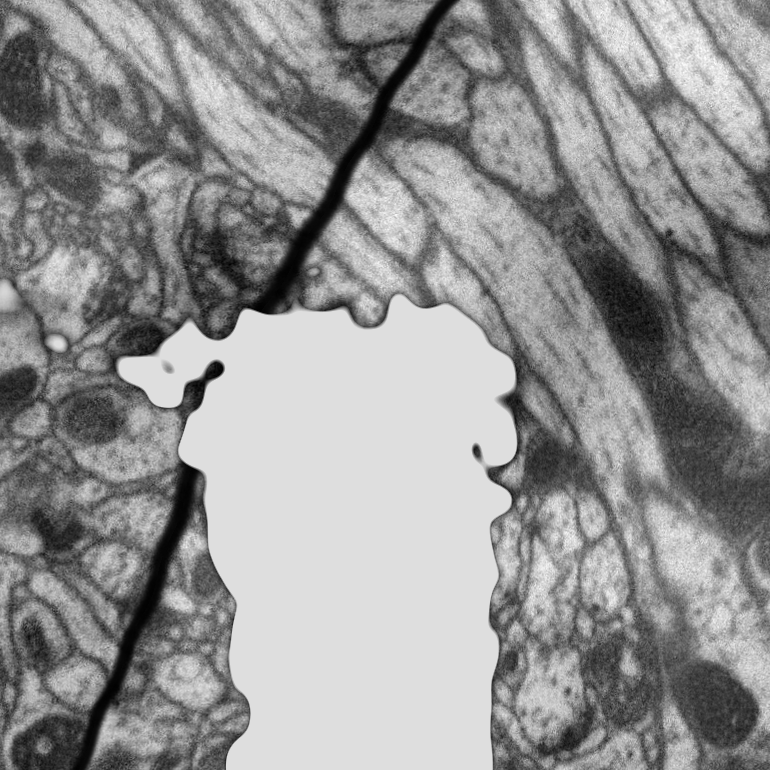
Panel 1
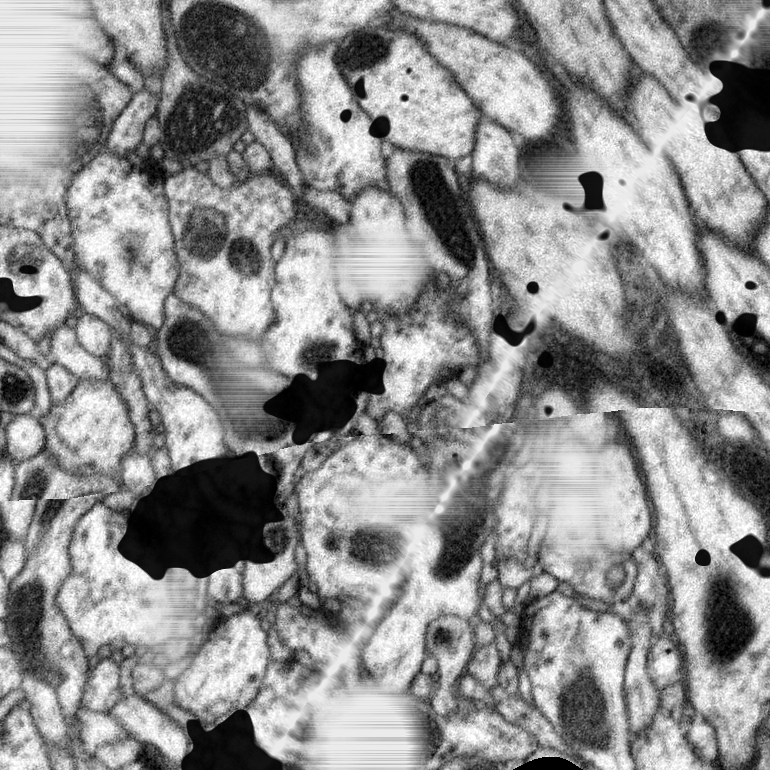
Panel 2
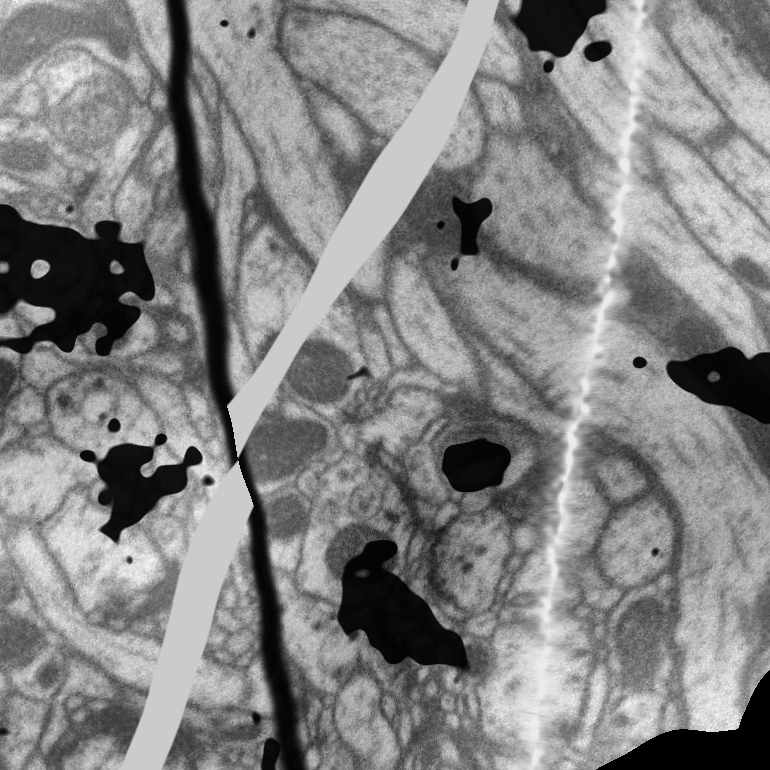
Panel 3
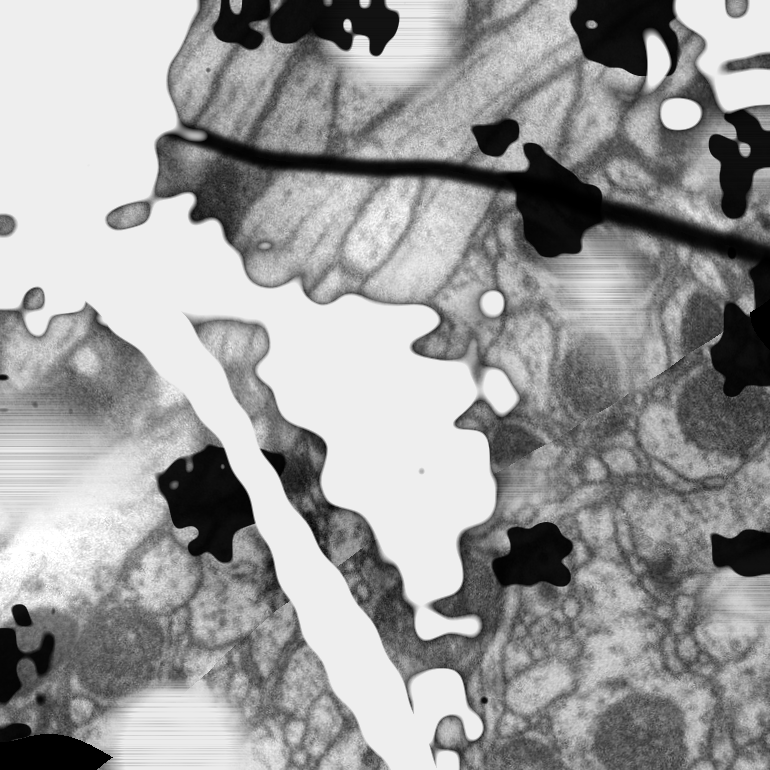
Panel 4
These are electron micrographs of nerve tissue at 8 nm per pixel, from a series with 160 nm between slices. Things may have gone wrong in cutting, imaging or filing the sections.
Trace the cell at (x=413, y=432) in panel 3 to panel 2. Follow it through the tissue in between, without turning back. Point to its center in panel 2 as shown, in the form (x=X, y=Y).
(x=425, y=342)

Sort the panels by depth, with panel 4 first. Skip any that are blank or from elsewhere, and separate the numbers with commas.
4, 1, 3, 2

